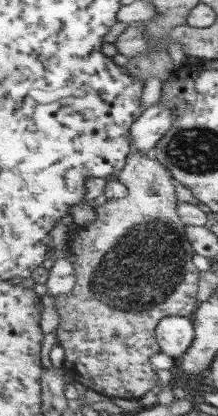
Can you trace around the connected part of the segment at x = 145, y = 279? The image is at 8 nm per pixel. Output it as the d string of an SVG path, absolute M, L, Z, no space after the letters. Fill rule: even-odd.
M132 151L129 154L126 166L116 178L129 188L129 195L122 199L110 199L101 207L96 207L97 219L91 225L79 226L71 233L67 233L68 247L72 250L72 254L76 256L74 261L76 286L73 288L72 294L67 293L67 295L59 295L59 297L54 298L54 308L59 318L53 336L58 340L58 344L65 349L65 363L63 363L61 369L65 369L77 382L110 398L143 398L151 390L158 390L163 384L157 374L153 372L155 367L151 363L151 357L162 352L157 336L159 322L166 317L183 316L187 318L189 315L194 315L195 309L198 309L201 302L198 298L201 272L195 268L195 263L193 263L193 255L196 251L186 236L187 225L183 223L182 216L178 212L180 202L178 201L177 182L167 164L161 163L151 155L144 155L140 151Z

